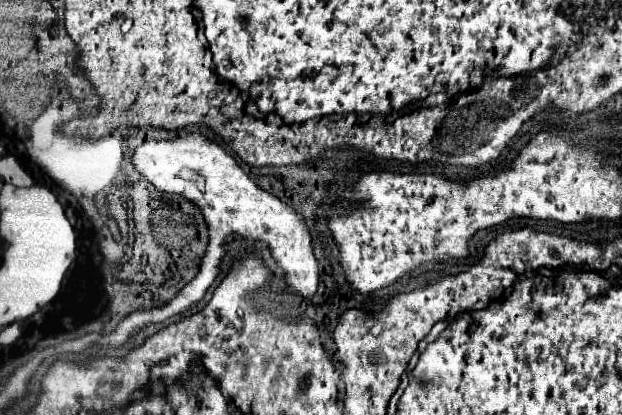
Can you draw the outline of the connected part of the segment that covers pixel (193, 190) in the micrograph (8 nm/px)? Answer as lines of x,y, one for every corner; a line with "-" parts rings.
199,132
177,138
177,140
151,140
143,142
131,156
131,162
135,170
151,182
157,190
165,194
177,194
187,198
191,204
199,208
207,222
209,230
209,244
205,250
205,256
199,262
197,274
175,294
173,300
157,306
157,308
141,308
125,316
117,324
113,332
91,332
85,334
77,340
67,340
61,344
63,350
71,352
81,352
85,350
91,342
99,344
109,344
109,346
121,346
131,334
139,332
141,326
153,324
153,322
163,322
169,316
181,314
187,308
195,306
199,300
203,300
207,288
213,284
219,272
219,264
225,258
223,244
229,234
239,234
243,238
255,238
261,242
269,244
269,250
273,258
279,262
287,276
287,286
295,290
301,296
311,296
317,290
317,260
313,254
313,244
311,244
311,234
305,224
305,218
295,212
291,206
283,204
279,198
271,196
269,192
261,190
235,162
233,156
229,156
219,144
205,140

